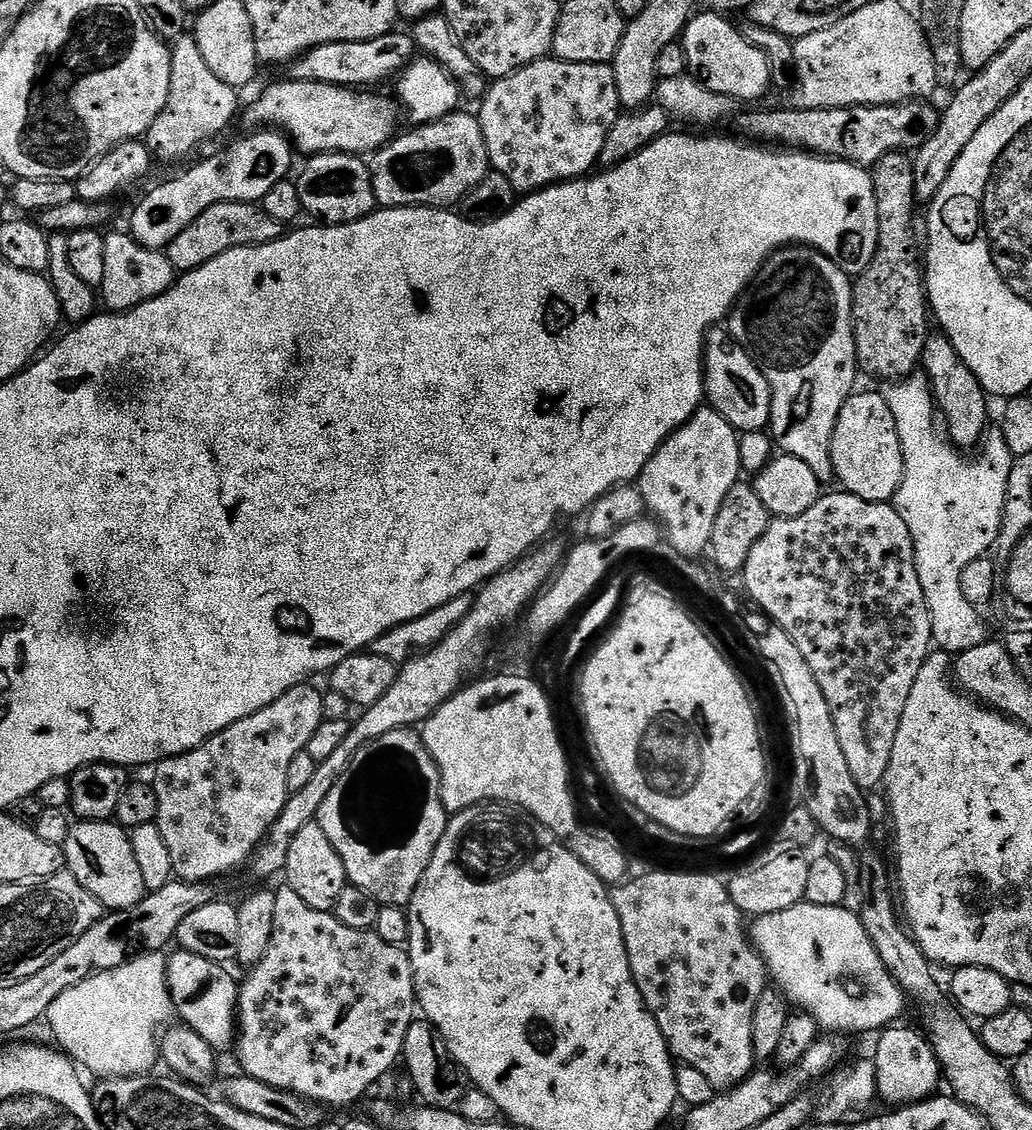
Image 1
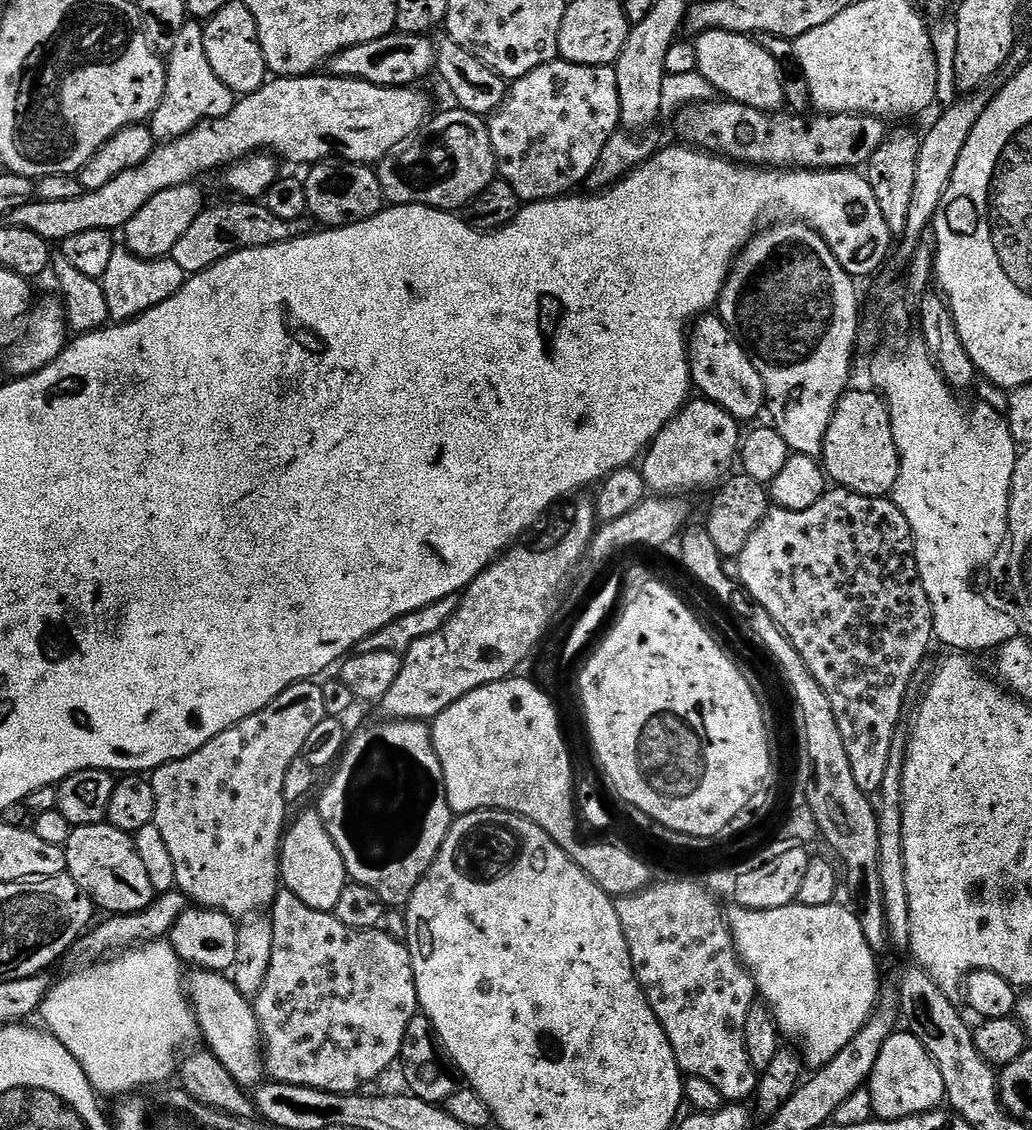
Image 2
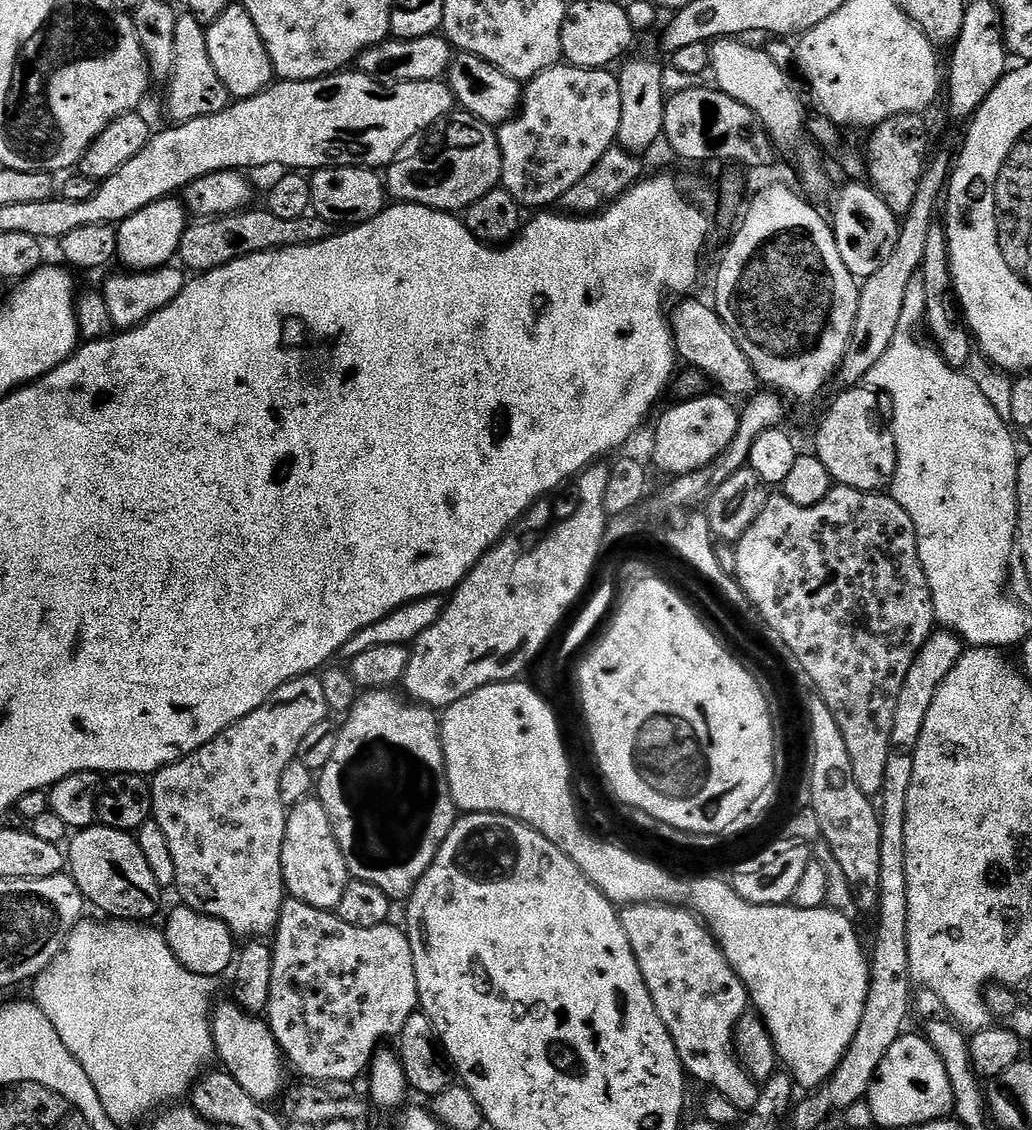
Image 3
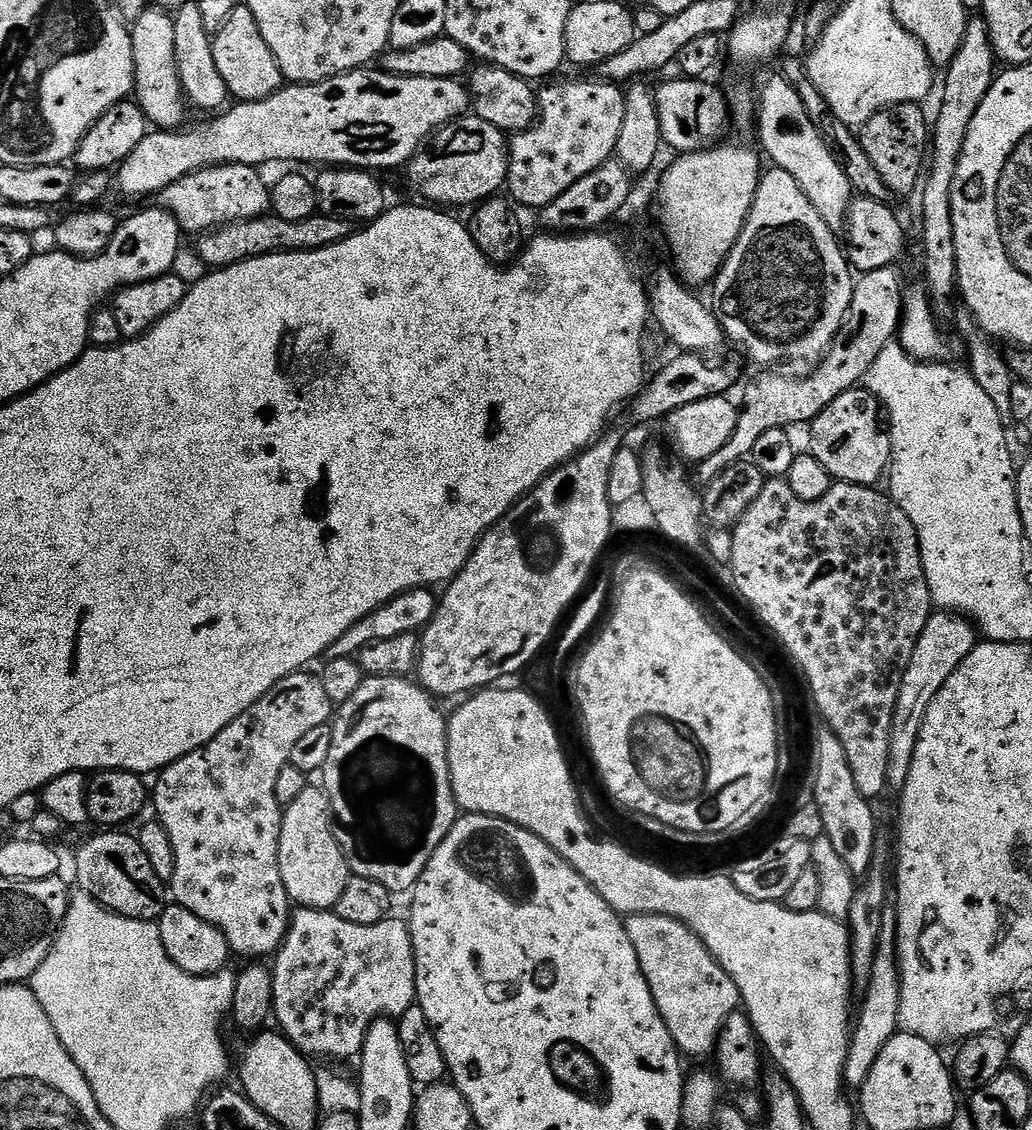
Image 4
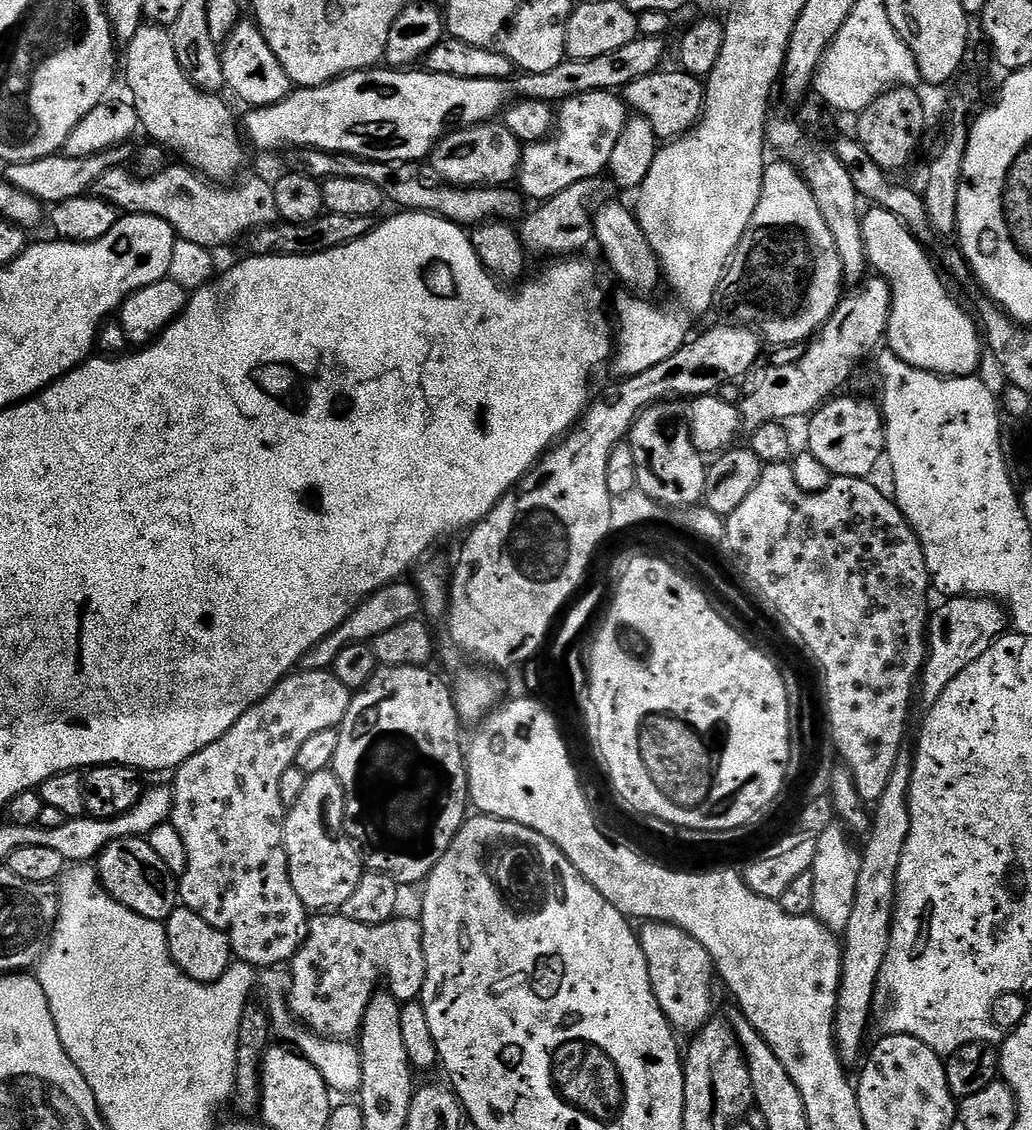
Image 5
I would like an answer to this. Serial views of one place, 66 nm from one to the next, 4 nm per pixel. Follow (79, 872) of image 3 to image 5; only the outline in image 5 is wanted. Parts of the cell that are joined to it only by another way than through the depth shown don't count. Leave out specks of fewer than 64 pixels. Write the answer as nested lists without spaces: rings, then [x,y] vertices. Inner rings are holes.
[[[124,836],[121,840],[110,842],[96,857],[94,872],[110,898],[134,910],[134,914],[142,914],[142,918],[163,922],[178,906],[177,881],[160,861],[158,854],[150,850],[143,836]]]

